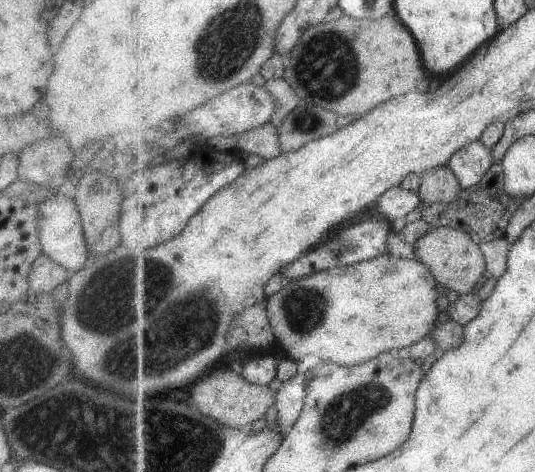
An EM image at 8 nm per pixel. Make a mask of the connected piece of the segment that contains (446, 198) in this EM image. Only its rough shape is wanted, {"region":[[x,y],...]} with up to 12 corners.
{"region":[[449,166],[421,175],[425,205],[451,204],[462,191]]}

